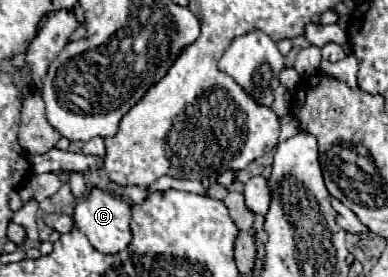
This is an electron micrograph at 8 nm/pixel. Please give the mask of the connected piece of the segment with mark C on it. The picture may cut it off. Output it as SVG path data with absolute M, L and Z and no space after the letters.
M94 187L84 201L80 201L74 209L74 223L76 229L80 229L92 243L94 249L98 249L100 253L118 253L122 249L128 247L128 243L132 241L132 233L130 233L130 219L132 219L132 203L120 197L114 197L114 193Z

